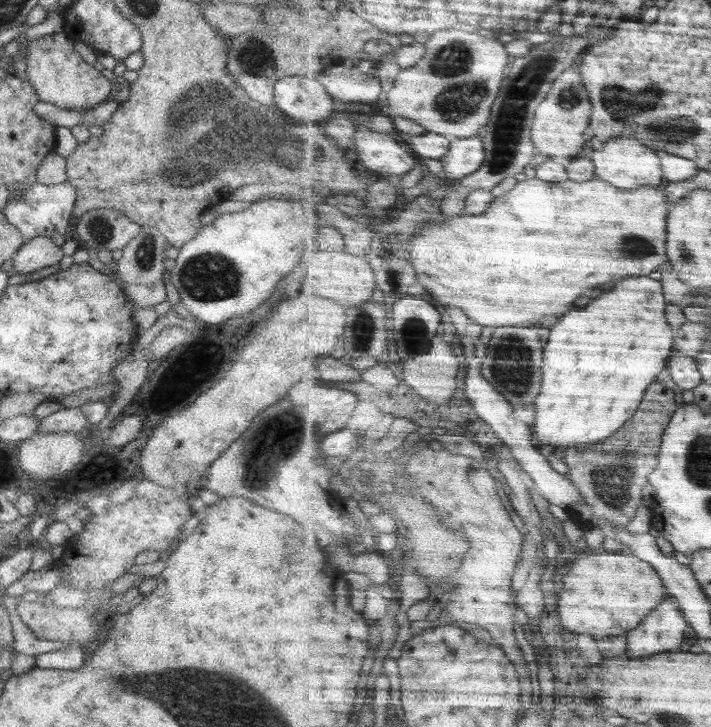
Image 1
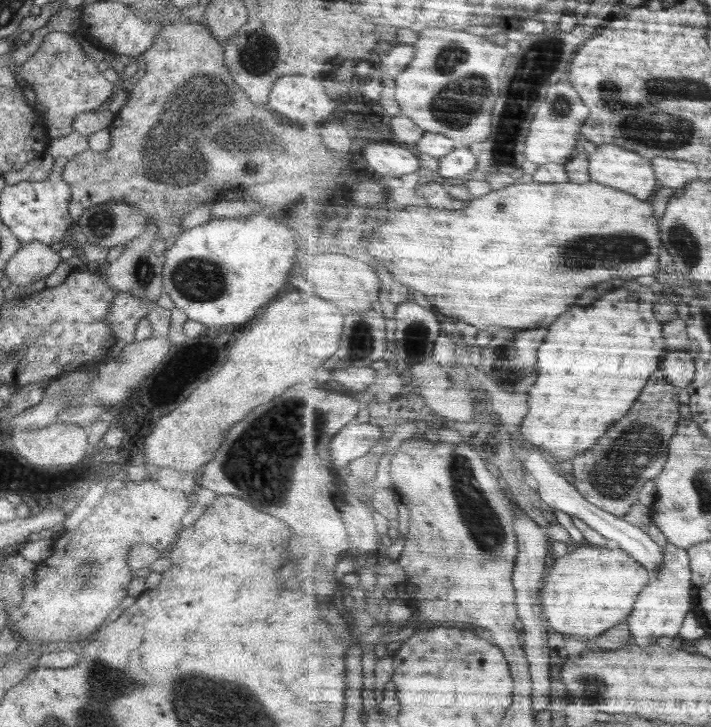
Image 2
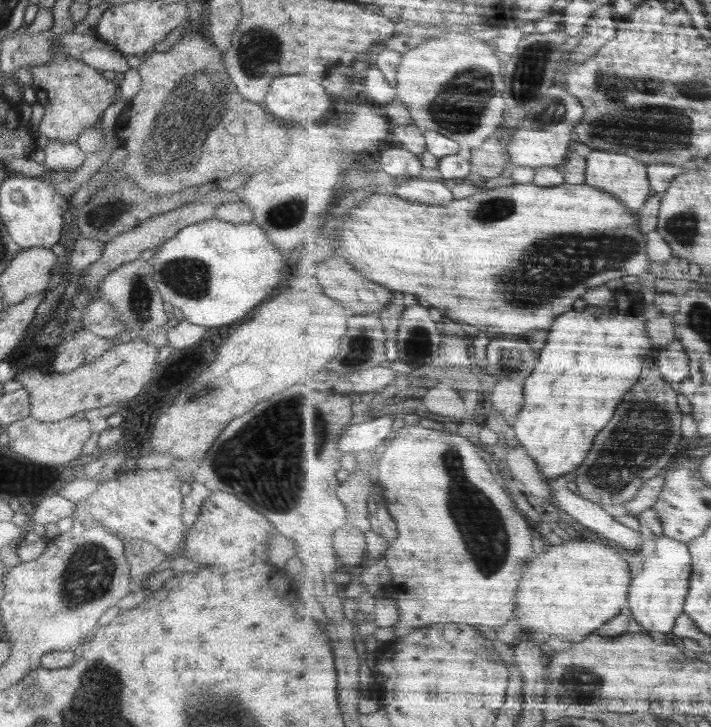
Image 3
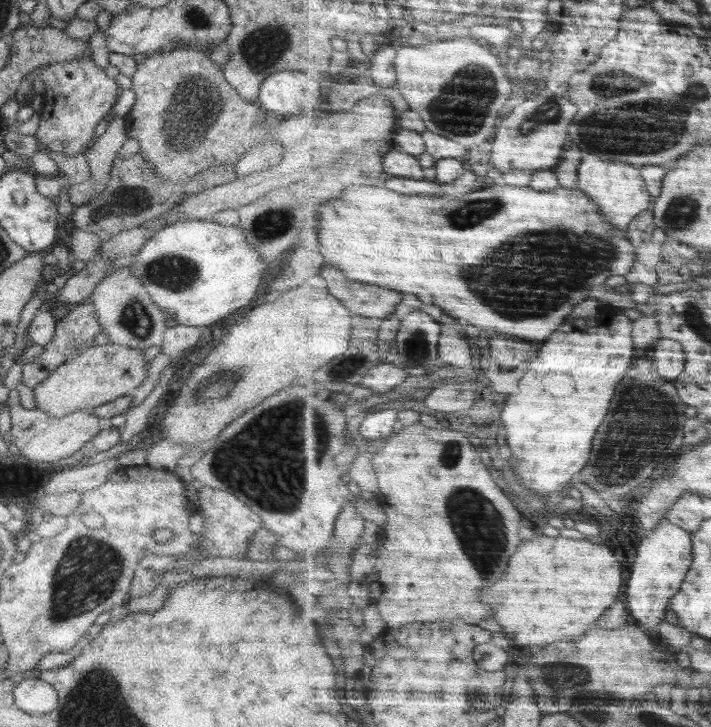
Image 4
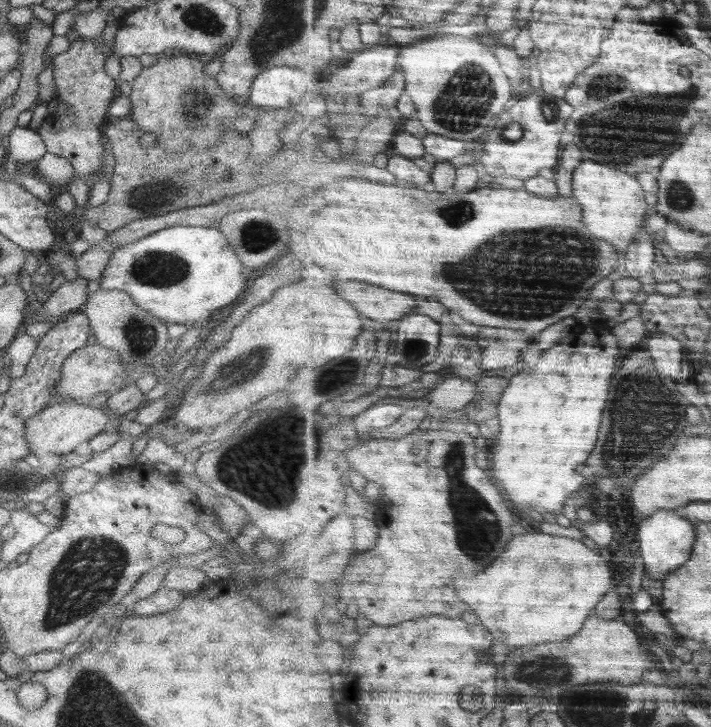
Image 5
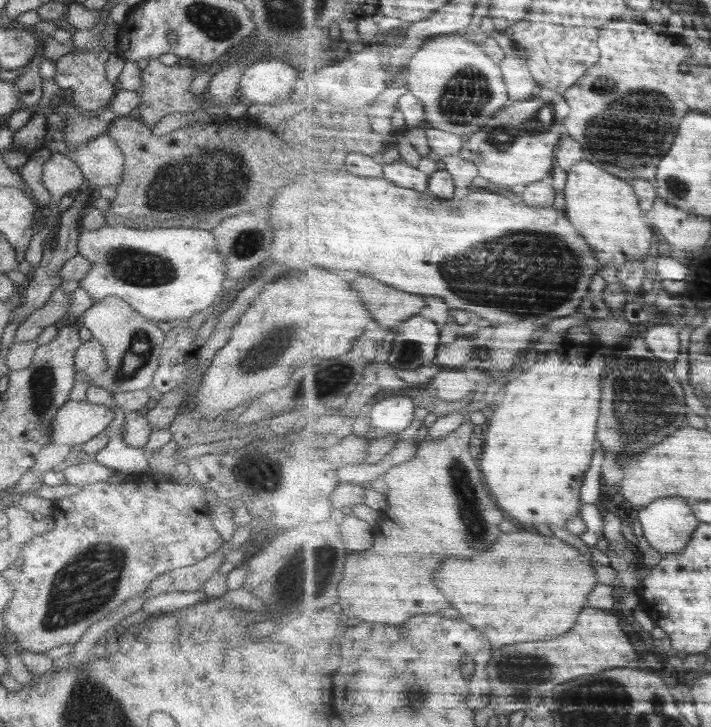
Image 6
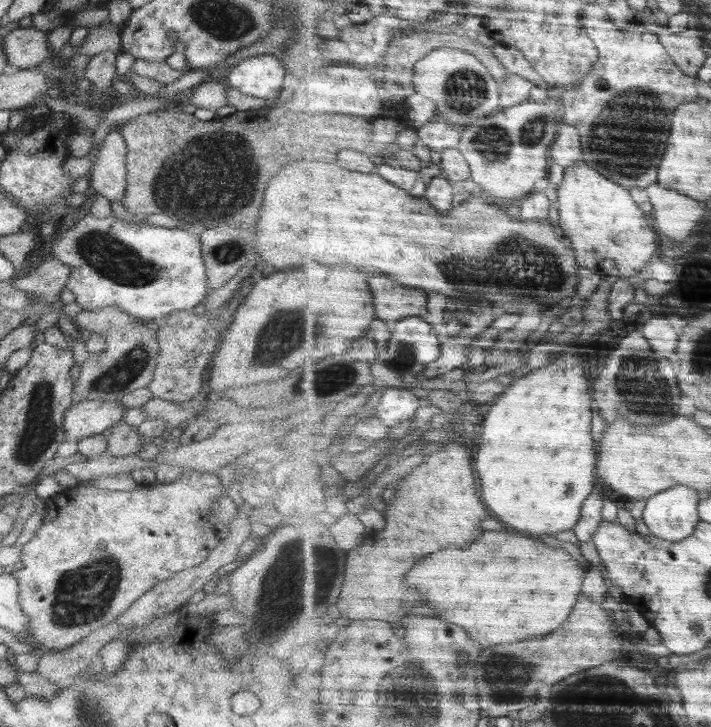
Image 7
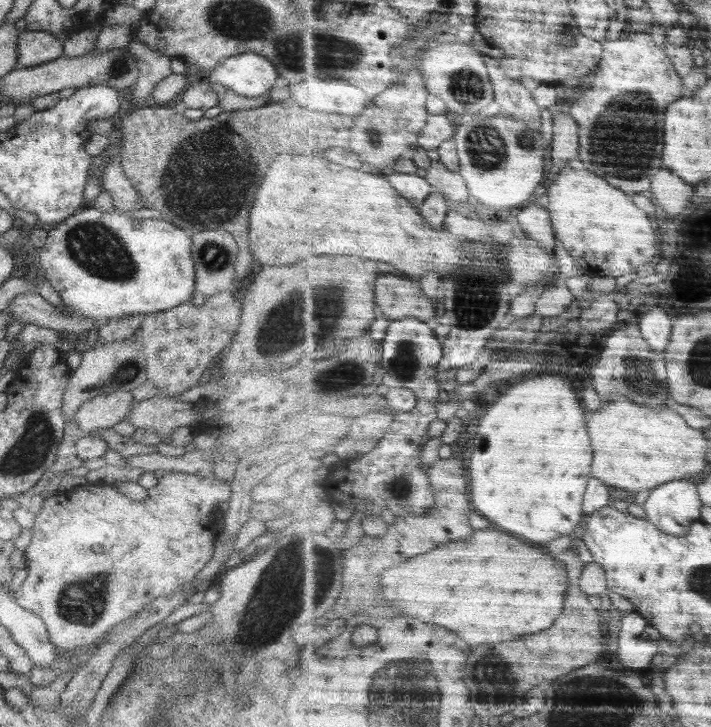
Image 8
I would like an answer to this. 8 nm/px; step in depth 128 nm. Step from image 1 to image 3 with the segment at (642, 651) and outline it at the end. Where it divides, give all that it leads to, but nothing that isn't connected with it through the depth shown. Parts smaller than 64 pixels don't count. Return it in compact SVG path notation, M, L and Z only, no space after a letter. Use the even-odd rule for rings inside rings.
M672 536L656 540L657 549L643 564L630 592L630 610L637 622L646 630L670 634L676 629L678 618L685 613L685 606L693 581L694 556L689 543Z

